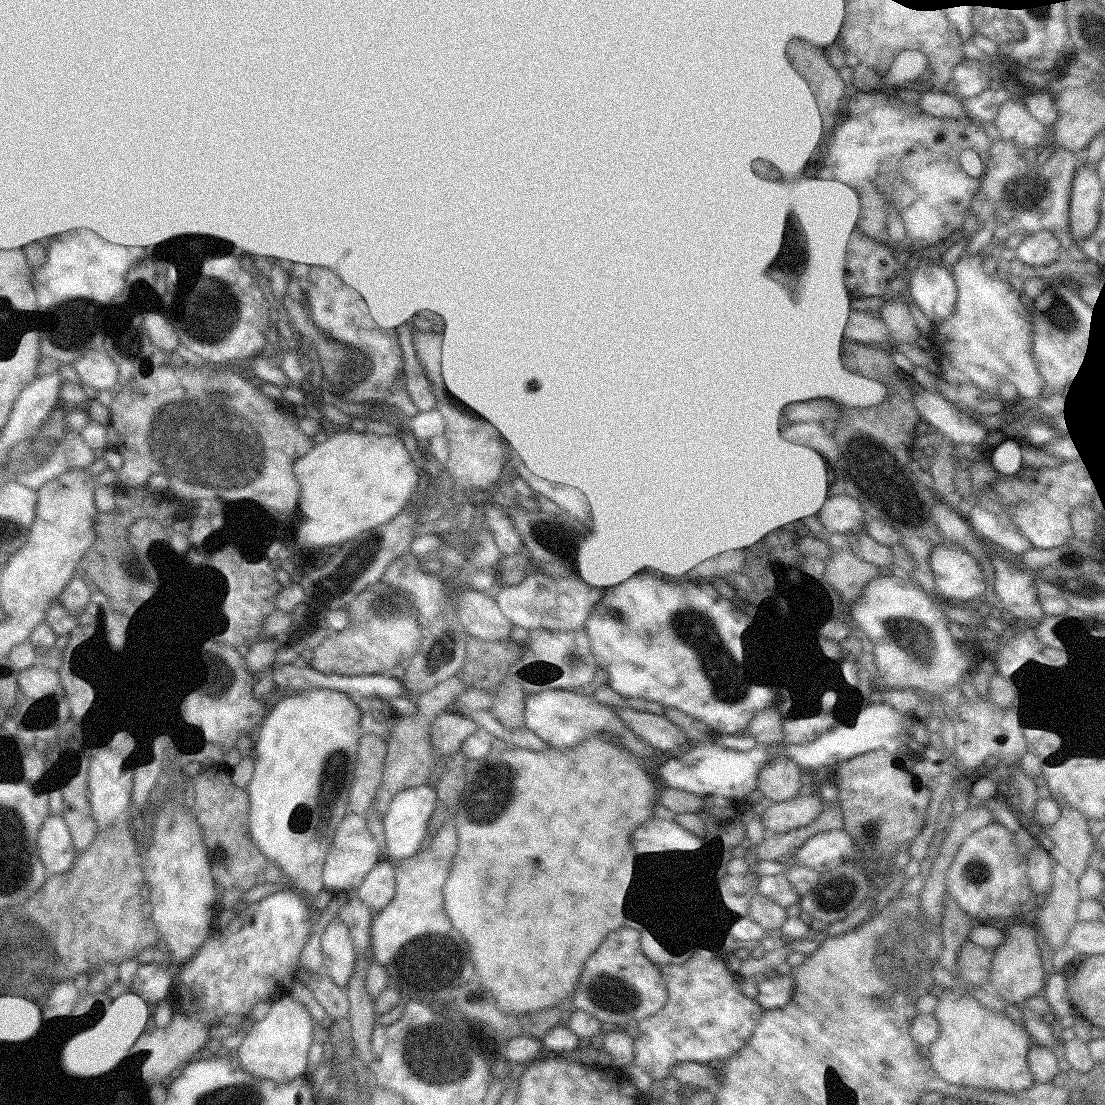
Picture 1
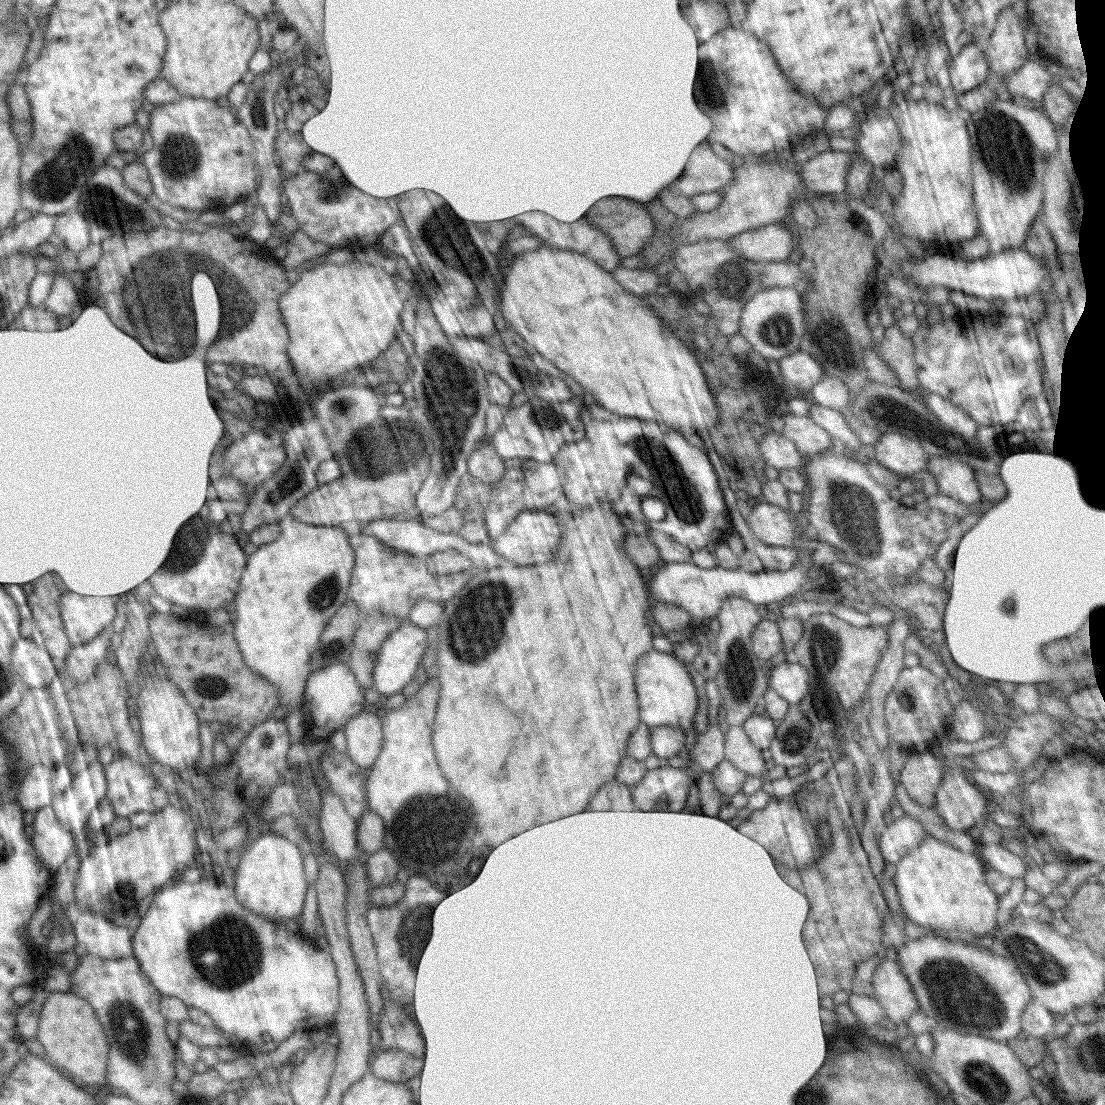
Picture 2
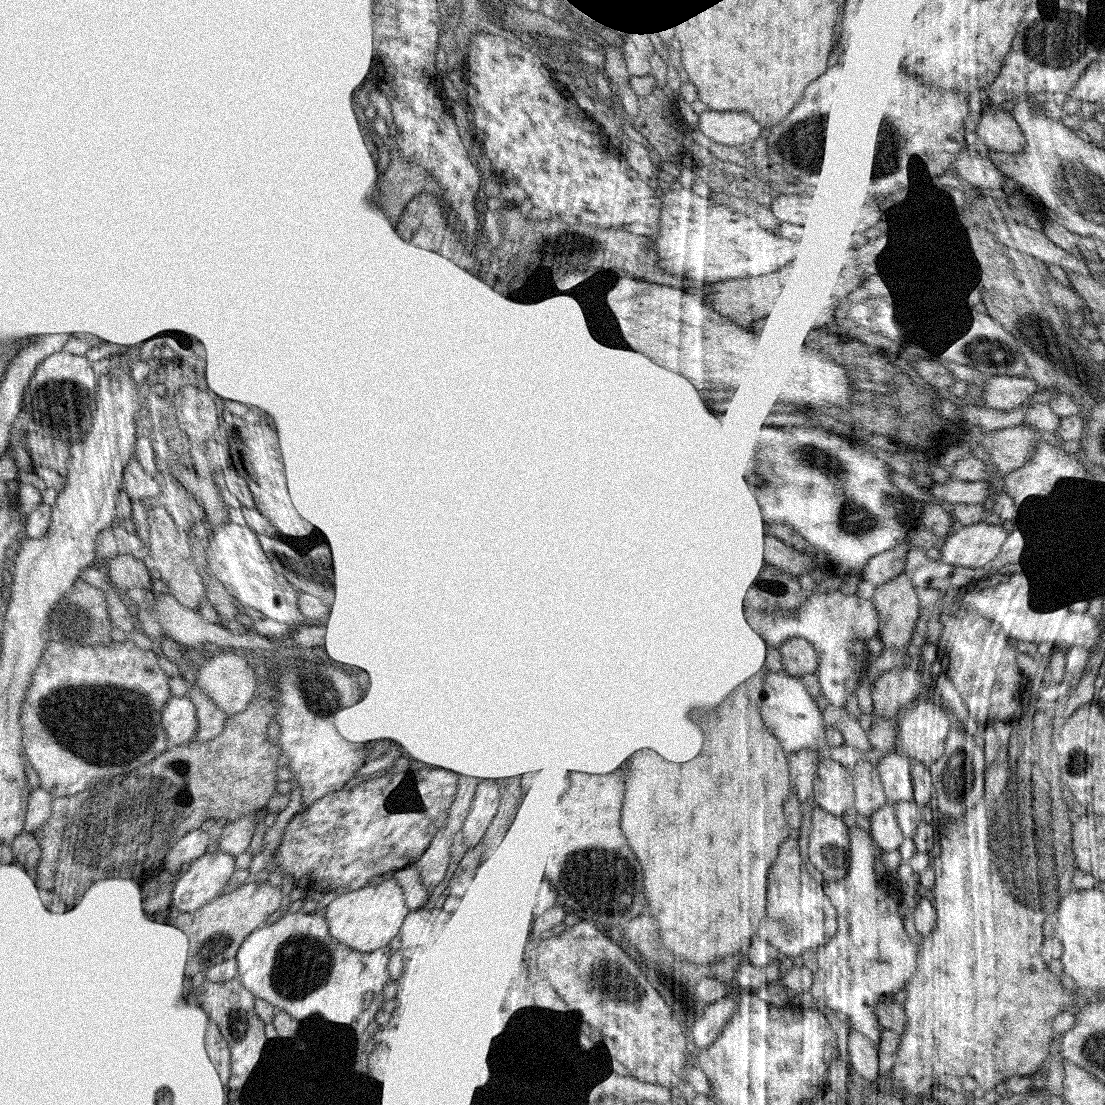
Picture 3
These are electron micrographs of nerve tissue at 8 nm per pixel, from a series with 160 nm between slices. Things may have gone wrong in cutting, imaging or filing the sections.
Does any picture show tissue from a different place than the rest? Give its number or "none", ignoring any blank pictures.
none

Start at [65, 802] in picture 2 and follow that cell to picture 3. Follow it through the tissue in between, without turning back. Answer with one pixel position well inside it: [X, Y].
[203, 882]

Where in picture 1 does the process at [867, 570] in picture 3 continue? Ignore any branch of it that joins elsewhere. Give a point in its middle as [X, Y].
[766, 725]

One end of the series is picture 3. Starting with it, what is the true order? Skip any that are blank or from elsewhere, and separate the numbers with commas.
3, 1, 2

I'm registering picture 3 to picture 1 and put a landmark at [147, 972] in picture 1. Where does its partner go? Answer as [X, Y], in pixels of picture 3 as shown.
[276, 820]

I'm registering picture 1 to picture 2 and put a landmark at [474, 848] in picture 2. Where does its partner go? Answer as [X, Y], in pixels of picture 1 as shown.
[480, 974]

